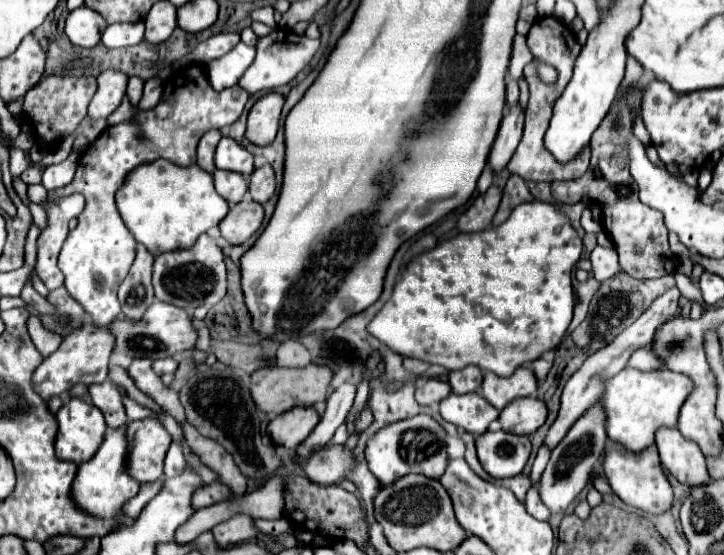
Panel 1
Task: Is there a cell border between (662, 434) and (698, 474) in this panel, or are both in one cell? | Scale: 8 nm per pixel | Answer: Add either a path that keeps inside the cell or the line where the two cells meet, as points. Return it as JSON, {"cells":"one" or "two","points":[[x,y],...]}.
{"cells":"one","points":[[690,469]]}

